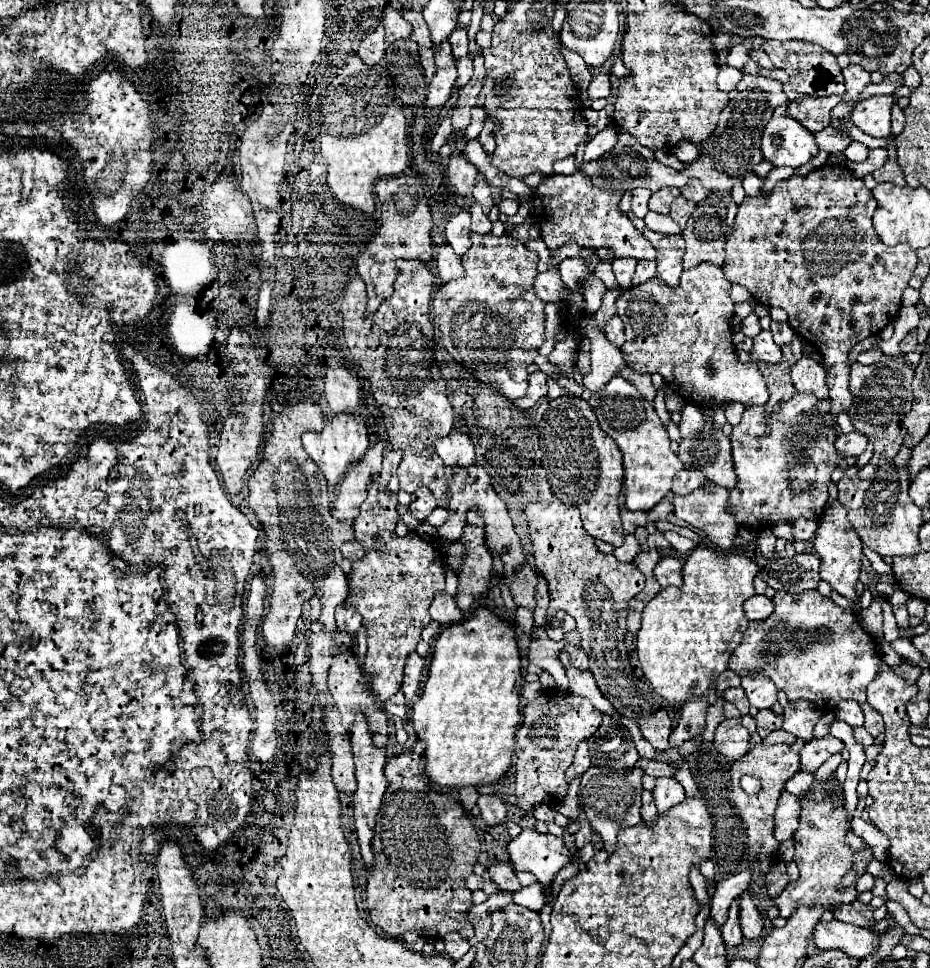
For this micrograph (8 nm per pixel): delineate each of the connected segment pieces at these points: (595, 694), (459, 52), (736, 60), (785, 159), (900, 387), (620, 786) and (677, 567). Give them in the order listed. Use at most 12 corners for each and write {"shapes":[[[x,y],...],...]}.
{"shapes":[[[558,654],[570,692],[588,698],[602,714],[620,714],[598,690],[590,672],[576,670],[568,654]],[[468,28],[450,36],[454,58],[468,56]],[[752,40],[732,48],[726,64],[742,70],[752,50]],[[772,116],[762,154],[774,166],[804,166],[818,154],[814,134]],[[902,356],[852,364],[848,410],[874,444],[858,476],[904,444],[914,366]],[[588,768],[580,806],[604,848],[640,818],[640,768]],[[662,558],[654,578],[662,588],[682,584],[682,562]]]}

